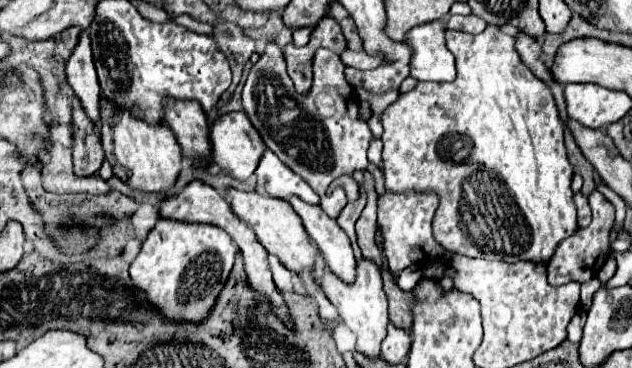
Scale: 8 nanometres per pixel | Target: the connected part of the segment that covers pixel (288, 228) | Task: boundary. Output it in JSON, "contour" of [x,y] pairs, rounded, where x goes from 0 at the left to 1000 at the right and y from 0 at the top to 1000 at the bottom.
{"contour":[[[361,511],[361,538],[364,538],[364,560],[370,571],[370,582],[396,609],[396,620],[405,630],[408,652],[415,658],[415,668],[440,696],[440,707],[465,739],[478,739],[481,728],[497,728],[500,717],[500,696],[506,690],[500,668],[494,668],[494,652],[487,647],[472,582],[465,576],[465,565],[459,560],[459,549],[434,538],[427,527],[411,527],[411,522],[389,522],[389,516],[377,516],[377,511]]]}

